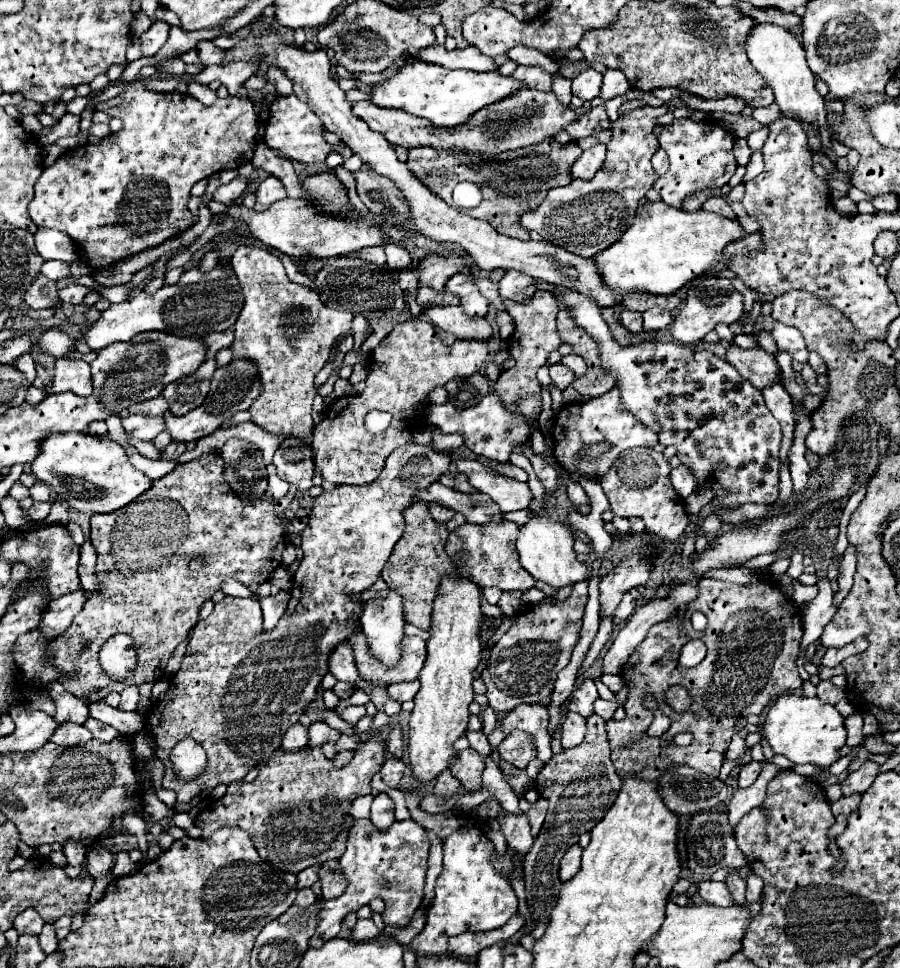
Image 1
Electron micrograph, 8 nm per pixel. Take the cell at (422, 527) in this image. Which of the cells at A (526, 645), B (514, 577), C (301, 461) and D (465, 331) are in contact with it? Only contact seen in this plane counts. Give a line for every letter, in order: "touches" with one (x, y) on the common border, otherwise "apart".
A: apart
B: touches (445, 548)
C: apart
D: apart

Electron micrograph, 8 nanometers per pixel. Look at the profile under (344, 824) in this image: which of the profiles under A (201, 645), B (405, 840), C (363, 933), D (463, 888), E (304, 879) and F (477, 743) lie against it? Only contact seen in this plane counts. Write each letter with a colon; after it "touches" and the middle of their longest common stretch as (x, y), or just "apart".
A: touches (268, 759)
B: touches (347, 838)
C: apart
D: apart
E: touches (308, 867)
F: apart

